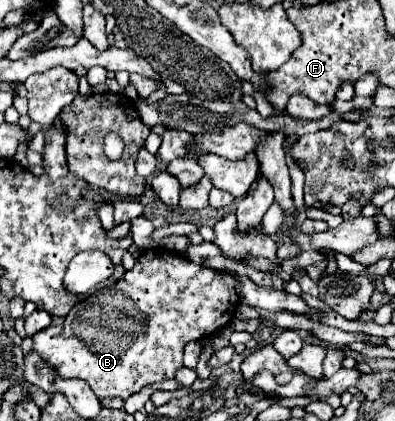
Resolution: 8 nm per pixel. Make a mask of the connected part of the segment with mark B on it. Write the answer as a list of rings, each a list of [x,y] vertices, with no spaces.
[[[166,248],[146,250],[138,256],[132,270],[114,286],[96,290],[86,300],[78,302],[62,326],[48,326],[32,336],[34,350],[48,362],[48,366],[62,378],[80,378],[90,384],[98,398],[128,398],[140,392],[144,386],[174,378],[176,370],[182,368],[184,346],[192,340],[212,336],[222,324],[228,324],[234,308],[236,280],[228,272],[218,272],[182,258]]]

